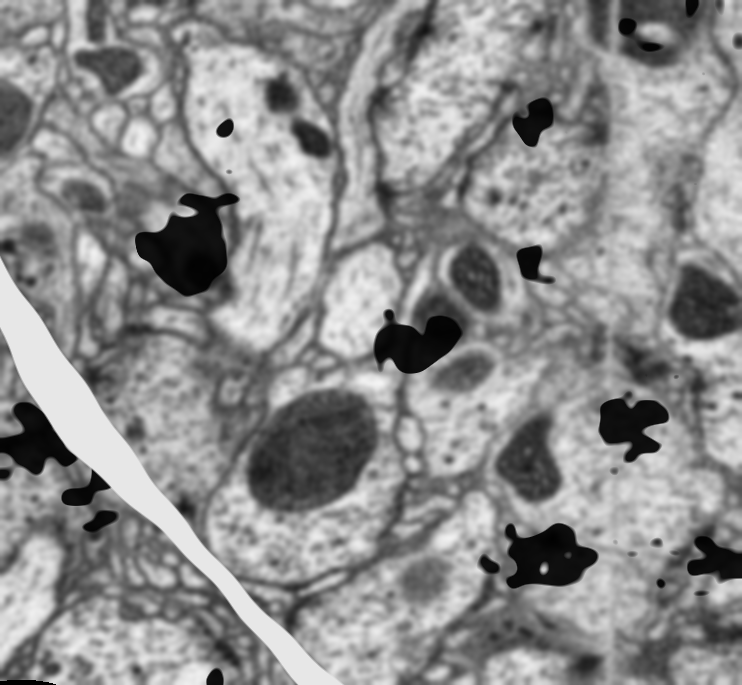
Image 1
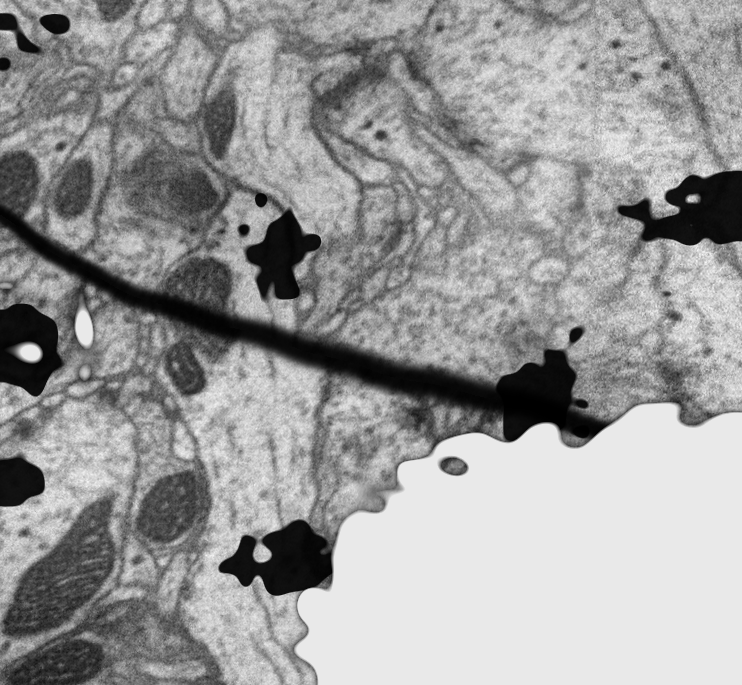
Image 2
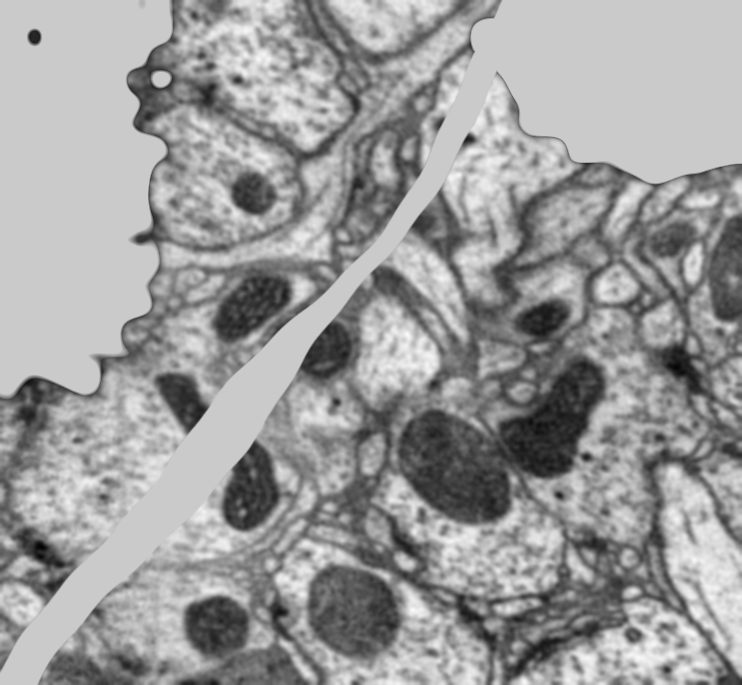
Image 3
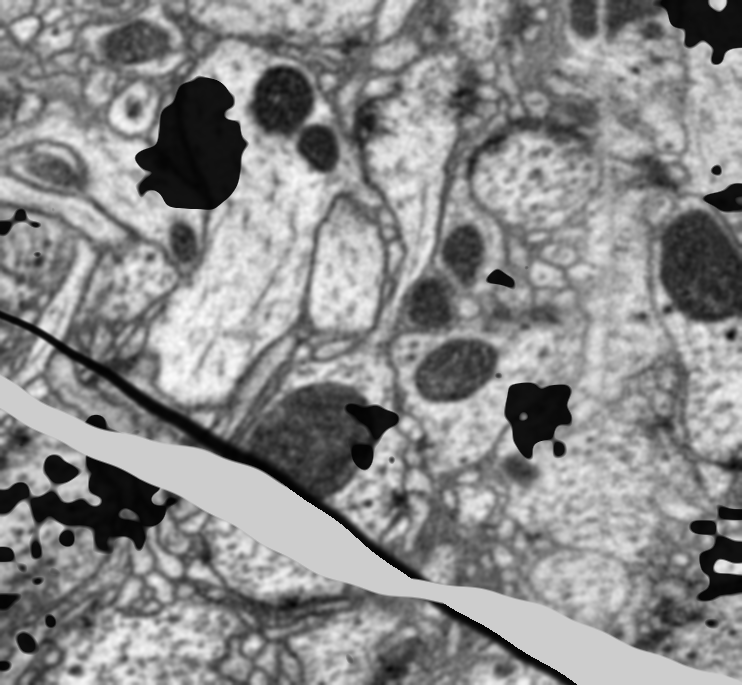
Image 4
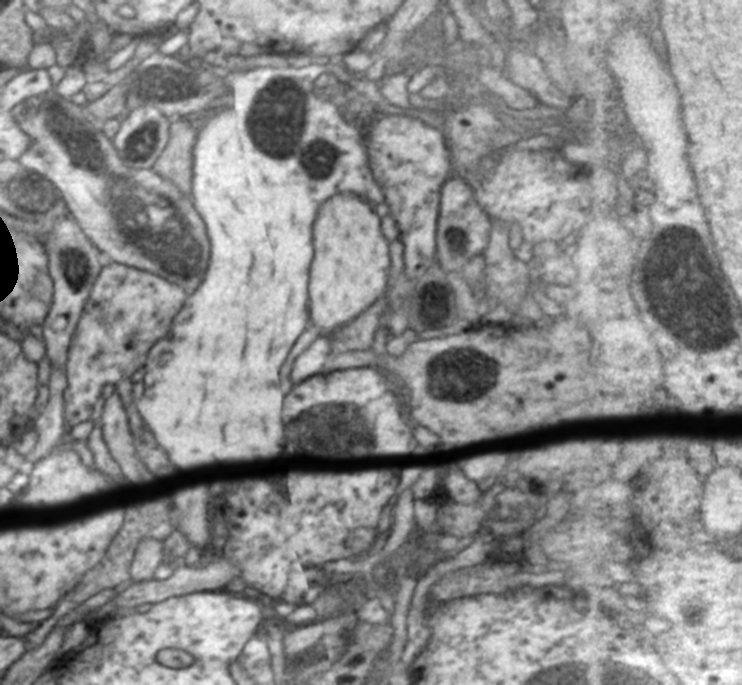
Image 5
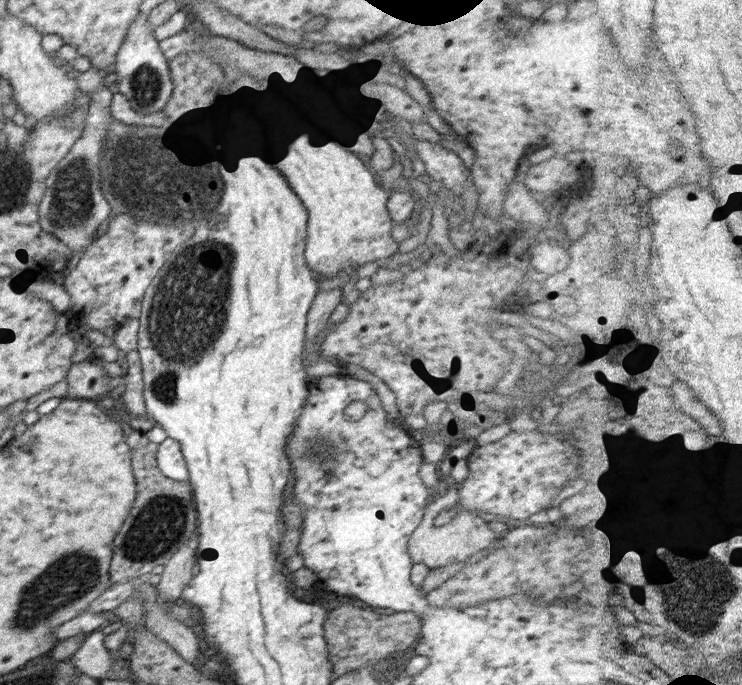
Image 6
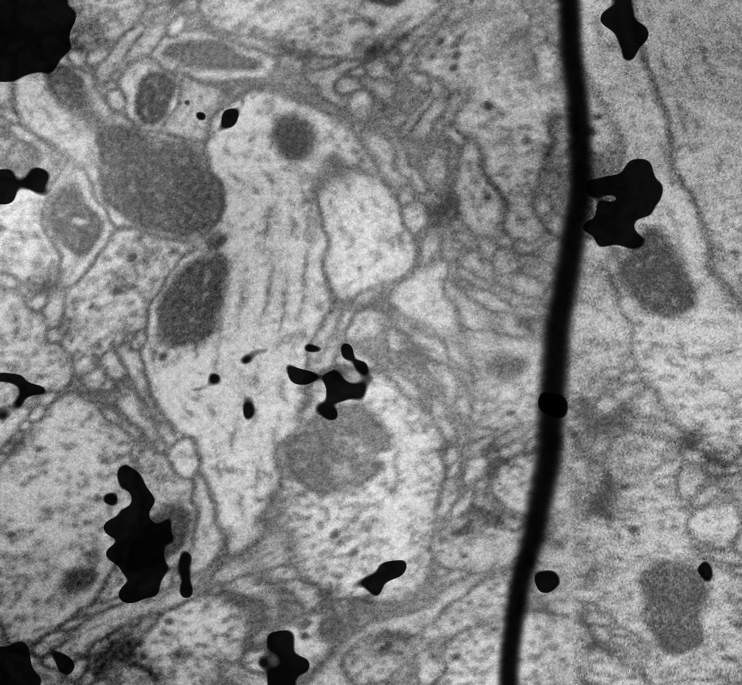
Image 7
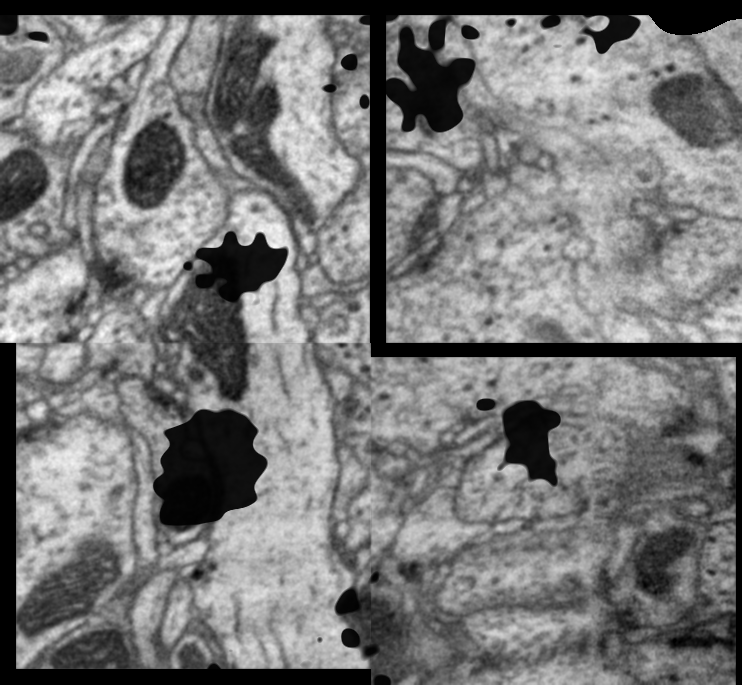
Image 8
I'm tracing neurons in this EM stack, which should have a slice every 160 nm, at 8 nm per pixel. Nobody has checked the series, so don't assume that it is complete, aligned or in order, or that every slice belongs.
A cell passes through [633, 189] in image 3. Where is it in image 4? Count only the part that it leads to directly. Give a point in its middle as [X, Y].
[134, 112]

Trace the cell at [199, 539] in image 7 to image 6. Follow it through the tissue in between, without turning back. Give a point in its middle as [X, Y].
[177, 573]

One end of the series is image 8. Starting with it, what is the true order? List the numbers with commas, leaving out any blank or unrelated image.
8, 2, 6, 7, 5, 4, 1, 3

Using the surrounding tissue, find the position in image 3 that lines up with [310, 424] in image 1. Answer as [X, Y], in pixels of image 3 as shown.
[449, 437]

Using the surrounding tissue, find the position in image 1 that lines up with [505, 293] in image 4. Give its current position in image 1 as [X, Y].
[514, 299]

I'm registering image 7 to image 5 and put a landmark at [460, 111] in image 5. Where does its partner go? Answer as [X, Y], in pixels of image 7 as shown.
[487, 118]

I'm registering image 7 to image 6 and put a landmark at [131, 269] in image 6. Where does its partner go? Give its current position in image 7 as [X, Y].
[139, 269]

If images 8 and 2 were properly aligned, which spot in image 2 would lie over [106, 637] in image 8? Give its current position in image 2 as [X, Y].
[96, 643]

